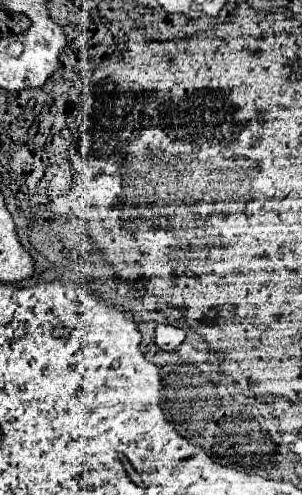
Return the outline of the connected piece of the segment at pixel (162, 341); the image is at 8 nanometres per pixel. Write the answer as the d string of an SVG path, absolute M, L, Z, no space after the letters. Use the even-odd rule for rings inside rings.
M158 325L156 327L156 345L164 351L176 349L186 339L186 333L180 327L172 325Z

